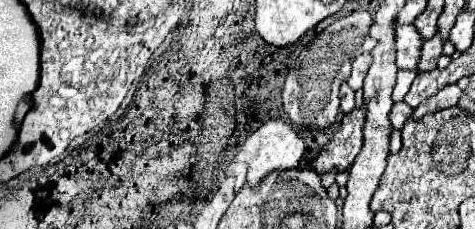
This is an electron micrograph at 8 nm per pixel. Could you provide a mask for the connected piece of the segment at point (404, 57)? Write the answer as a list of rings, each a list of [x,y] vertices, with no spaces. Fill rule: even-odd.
[[[409,23],[407,27],[397,27],[395,47],[397,47],[397,67],[415,71],[415,67],[419,65],[423,39],[419,39],[419,31],[415,31],[413,23]]]

